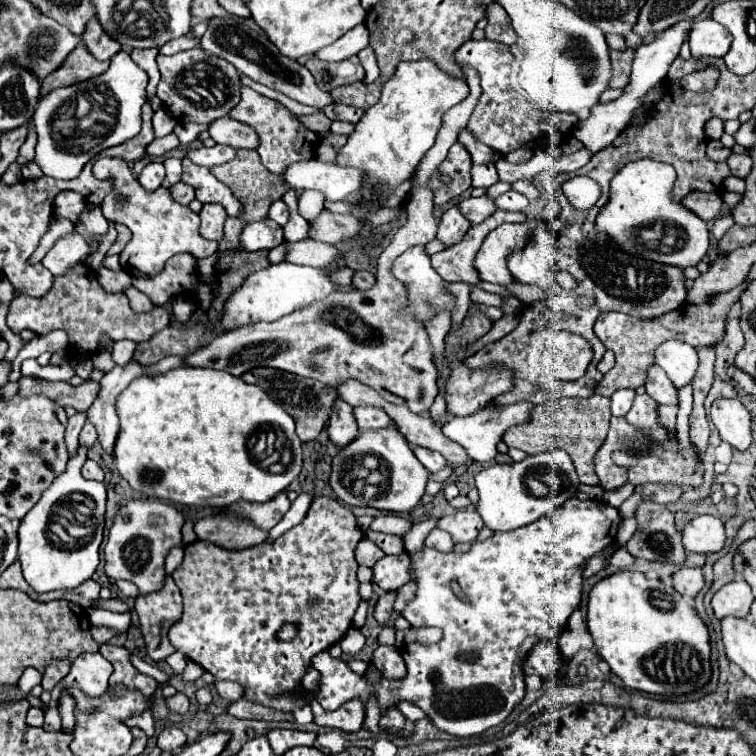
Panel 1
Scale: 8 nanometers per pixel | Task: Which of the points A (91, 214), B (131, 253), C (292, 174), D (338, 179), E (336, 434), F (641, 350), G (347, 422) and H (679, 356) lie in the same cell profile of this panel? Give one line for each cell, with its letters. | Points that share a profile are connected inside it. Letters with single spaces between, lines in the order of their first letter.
A
B
C D
E G
F
H

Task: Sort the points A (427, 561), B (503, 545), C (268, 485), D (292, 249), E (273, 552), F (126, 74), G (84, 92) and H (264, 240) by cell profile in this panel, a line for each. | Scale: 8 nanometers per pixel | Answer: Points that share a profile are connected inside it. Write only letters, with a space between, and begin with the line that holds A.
A B
C
D
E
F G
H

